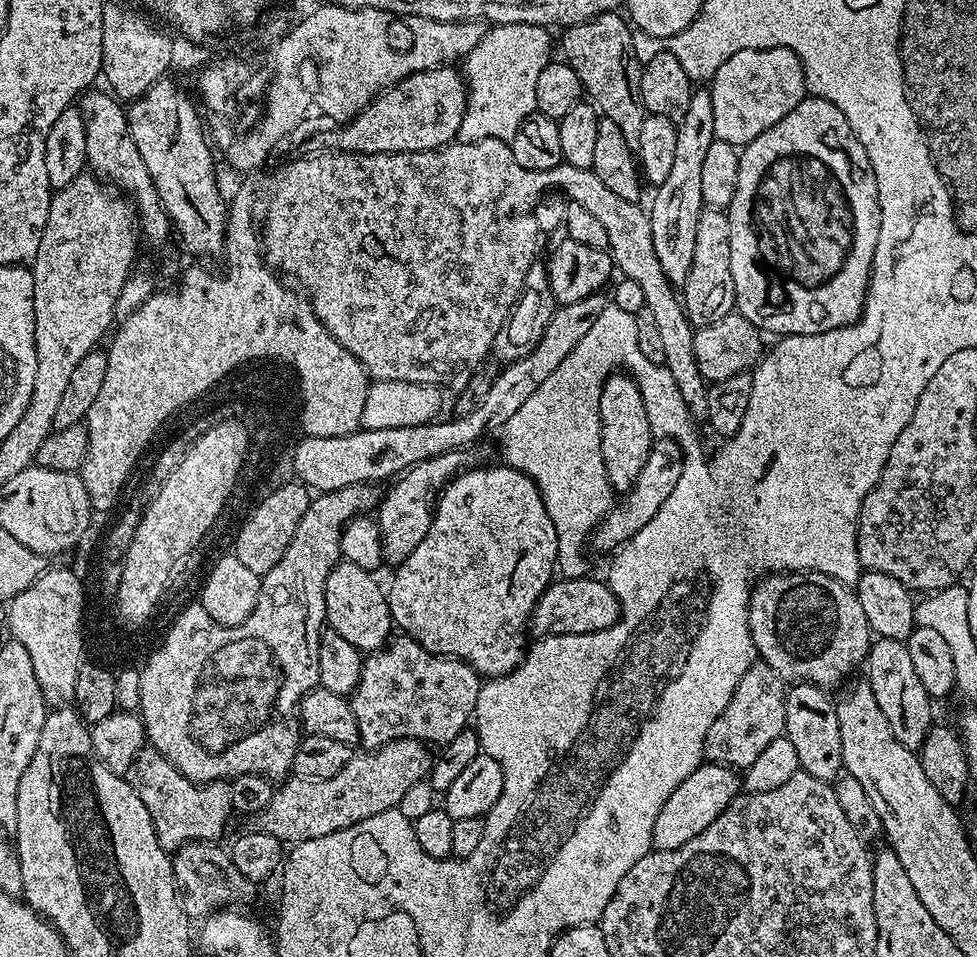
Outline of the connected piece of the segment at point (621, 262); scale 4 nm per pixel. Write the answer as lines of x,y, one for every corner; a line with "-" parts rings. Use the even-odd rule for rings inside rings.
569,164
554,166
554,170
542,170
544,180
548,180
553,190
566,189
566,195
573,204
580,204
606,229
608,243
614,249
614,260
618,265
618,272
625,280
638,282
648,299
646,307
650,314
654,314
654,322
658,322
662,334
662,350
666,350
663,367
674,374
674,382
678,382
678,392
686,402
688,412
693,421
700,422
708,414
709,381
698,370
698,362
694,358
694,338
696,337
692,323
688,321
688,314
684,311
684,301
681,293
662,274
662,265
658,262
658,254
654,248
654,234
652,233
652,218
647,211
644,212
635,200
618,198
594,174
591,168
579,168
-
568,184
568,188
566,187

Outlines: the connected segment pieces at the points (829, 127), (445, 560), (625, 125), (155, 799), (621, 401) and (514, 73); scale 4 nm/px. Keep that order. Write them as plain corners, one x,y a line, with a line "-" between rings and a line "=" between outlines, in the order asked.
809,95
802,102
798,102
798,106
794,106
794,110
790,110
786,118
782,118
782,122
758,134
754,142
743,145
740,152
738,186
732,204
726,211
730,222
730,274
734,274
736,287
735,311
742,318
746,318
746,322
750,322
764,334
780,332
776,334
781,337
809,336
854,324
864,315
864,299
868,297
868,283
872,280
872,263
880,233
878,182
874,178
874,166
870,166
870,158
862,142
858,142
846,114
842,114
838,106
=
474,466
469,470
461,471
460,475
444,487
436,502
436,513
432,516
430,530
426,530
426,538
418,542
414,554
406,558
396,569
396,577
392,585
387,585
386,595
393,625
401,633
407,634
436,656
451,656
453,660
463,660
469,664
474,671
480,673
484,678
495,678
505,676
515,670
525,658
526,649
529,647
530,625
532,612
536,609
540,595
548,589
557,571
556,555
558,554
558,538
554,534
554,522
550,522
550,514
542,502
542,494
538,486
529,476
519,472
517,468
499,466
500,468
480,468
=
605,12
582,24
569,25
563,32
562,50
566,62
579,76
581,89
601,115
622,131
634,154
641,148
642,127
648,113
642,102
643,65
636,56
631,25
616,12
=
146,746
134,758
126,777
128,784
142,798
142,806
150,810
158,842
166,850
193,844
196,840
219,841
228,816
233,815
230,802
231,783
227,780
213,780
211,784
198,784
186,778
177,770
176,765
155,748
=
613,374
604,381
600,399
600,445
602,462
606,466
608,486
613,493
627,494
646,466
654,437
642,390
627,374
=
498,24
490,34
478,42
478,46
469,54
462,64
462,72
468,86
468,105
462,120
457,139
461,144
482,142
488,138
512,141
514,134
528,116
536,112
536,91
538,76
553,59
552,36
548,28
526,26
525,24

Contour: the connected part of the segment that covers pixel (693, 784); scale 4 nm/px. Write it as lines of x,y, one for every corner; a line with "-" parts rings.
701,763
694,774
690,774
690,778
674,790
674,794
666,798
662,810
658,812
652,835
653,849
657,852
678,850
686,846
686,842
698,838
698,834
702,834
702,830
706,830
730,806
732,800
741,795
740,780
736,776
739,775
724,764

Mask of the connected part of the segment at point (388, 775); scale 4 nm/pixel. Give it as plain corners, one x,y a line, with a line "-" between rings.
395,740
389,744
384,744
380,748
361,751
334,774
334,778
322,778
321,780
311,780
305,776
293,775
285,779
273,791
270,798
270,806
262,810
254,818
254,828
257,832
274,834
285,846
295,846
302,842
310,842
314,838
322,838
322,834
334,834
334,830
346,830
362,818
374,818
374,814
382,814
386,810
403,805
404,795
419,782
431,773
434,763
434,756
429,745
419,740

